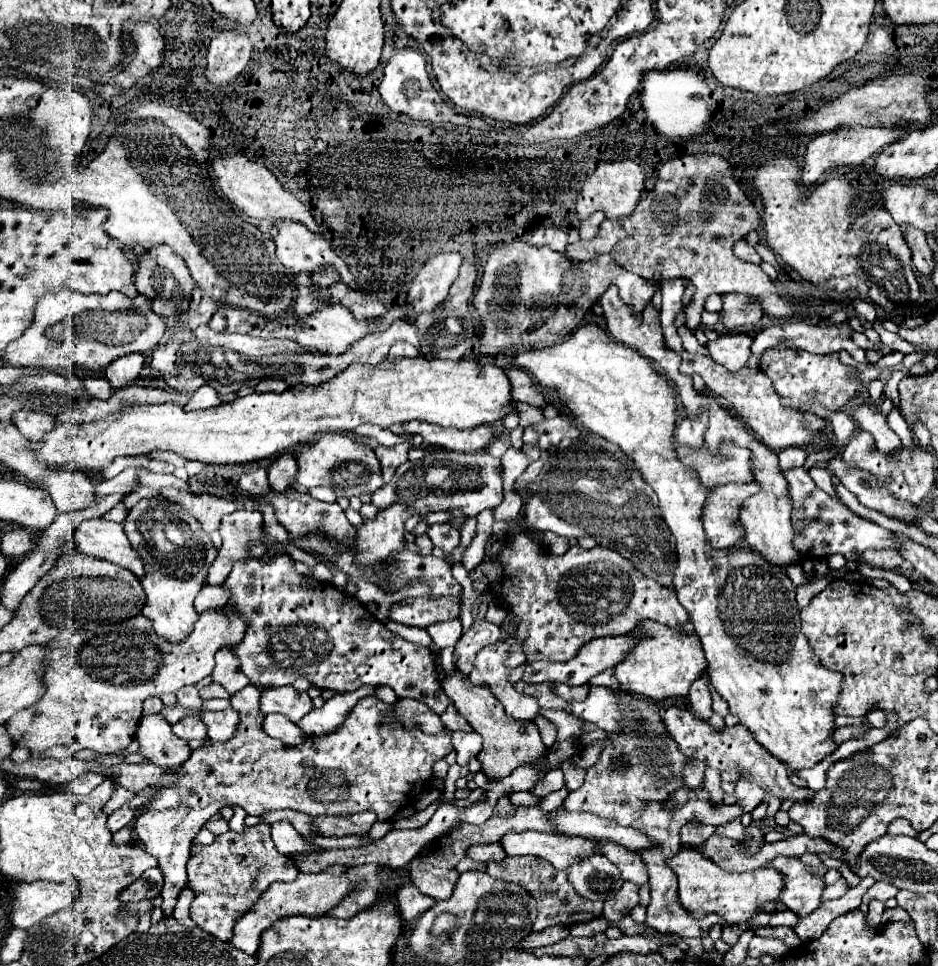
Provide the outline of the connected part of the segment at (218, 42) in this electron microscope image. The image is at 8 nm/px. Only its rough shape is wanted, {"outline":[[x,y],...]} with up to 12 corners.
{"outline":[[218,33],[208,47],[204,77],[232,85],[248,65],[248,33]]}

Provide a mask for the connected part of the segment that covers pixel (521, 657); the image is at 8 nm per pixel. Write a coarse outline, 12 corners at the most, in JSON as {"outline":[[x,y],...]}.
{"outline":[[521,645],[511,646],[511,655],[505,661],[514,668],[526,662]]}

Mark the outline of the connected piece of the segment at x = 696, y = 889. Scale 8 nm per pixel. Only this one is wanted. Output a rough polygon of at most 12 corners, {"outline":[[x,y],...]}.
{"outline":[[682,845],[666,863],[680,903],[702,919],[750,921],[776,903],[776,869],[730,873],[698,847]]}

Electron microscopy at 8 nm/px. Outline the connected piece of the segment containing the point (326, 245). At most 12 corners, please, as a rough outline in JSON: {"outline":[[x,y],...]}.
{"outline":[[292,221],[278,225],[276,255],[288,275],[338,271],[358,289],[330,241]]}

